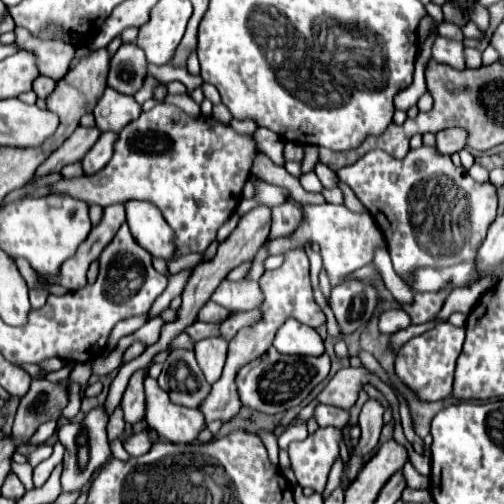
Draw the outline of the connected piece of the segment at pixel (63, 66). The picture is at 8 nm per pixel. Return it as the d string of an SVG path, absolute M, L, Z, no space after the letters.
M15 27L16 42L20 44L20 48L32 50L38 56L38 68L40 74L52 78L52 80L60 80L68 70L70 70L70 62L76 54L76 46L68 44L68 42L42 42L38 38L34 38L28 30Z

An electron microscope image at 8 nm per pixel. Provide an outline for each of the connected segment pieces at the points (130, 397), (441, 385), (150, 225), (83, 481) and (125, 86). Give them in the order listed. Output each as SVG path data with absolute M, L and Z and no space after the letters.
M144 368L136 370L130 376L128 388L122 396L122 408L124 408L124 420L130 424L136 424L146 414L146 396L144 396Z
M442 322L436 328L424 332L422 336L412 338L412 342L404 344L396 354L394 372L402 384L406 384L422 402L436 402L448 398L454 382L454 366L456 358L462 350L464 328L456 328L450 322Z
M128 200L126 224L140 246L144 246L152 256L164 260L172 258L172 228L164 222L164 216L156 206L140 200Z
M94 408L80 424L78 422L66 422L58 428L58 440L66 446L64 454L64 470L60 476L62 482L62 492L80 492L86 484L92 482L96 470L110 458L110 446L108 446L108 436L106 436L106 424L108 416L104 408Z
M122 44L114 54L108 72L108 86L122 94L136 94L146 76L144 52L134 44Z

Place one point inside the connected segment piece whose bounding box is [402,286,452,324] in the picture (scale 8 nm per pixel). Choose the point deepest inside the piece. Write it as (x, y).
(425, 306)

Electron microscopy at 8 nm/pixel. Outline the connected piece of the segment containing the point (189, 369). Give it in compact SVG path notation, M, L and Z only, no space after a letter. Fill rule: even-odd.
M170 350L162 374L158 376L158 386L174 404L188 408L200 408L212 388L190 350Z

